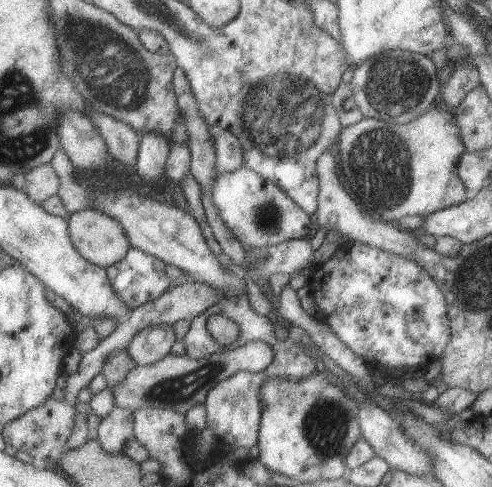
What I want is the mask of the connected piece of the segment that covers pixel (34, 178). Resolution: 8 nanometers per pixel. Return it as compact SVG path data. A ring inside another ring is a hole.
M45 163L25 175L26 193L39 204L56 195L61 188L61 180L55 169L53 164Z

